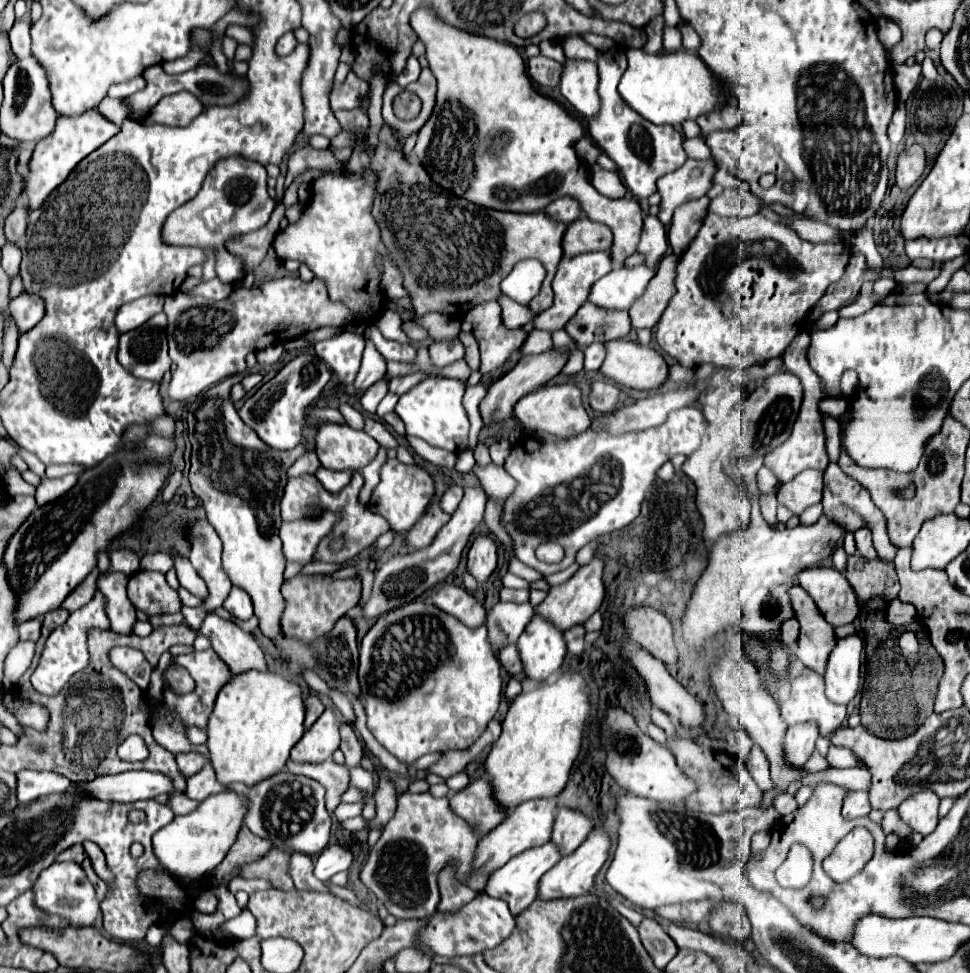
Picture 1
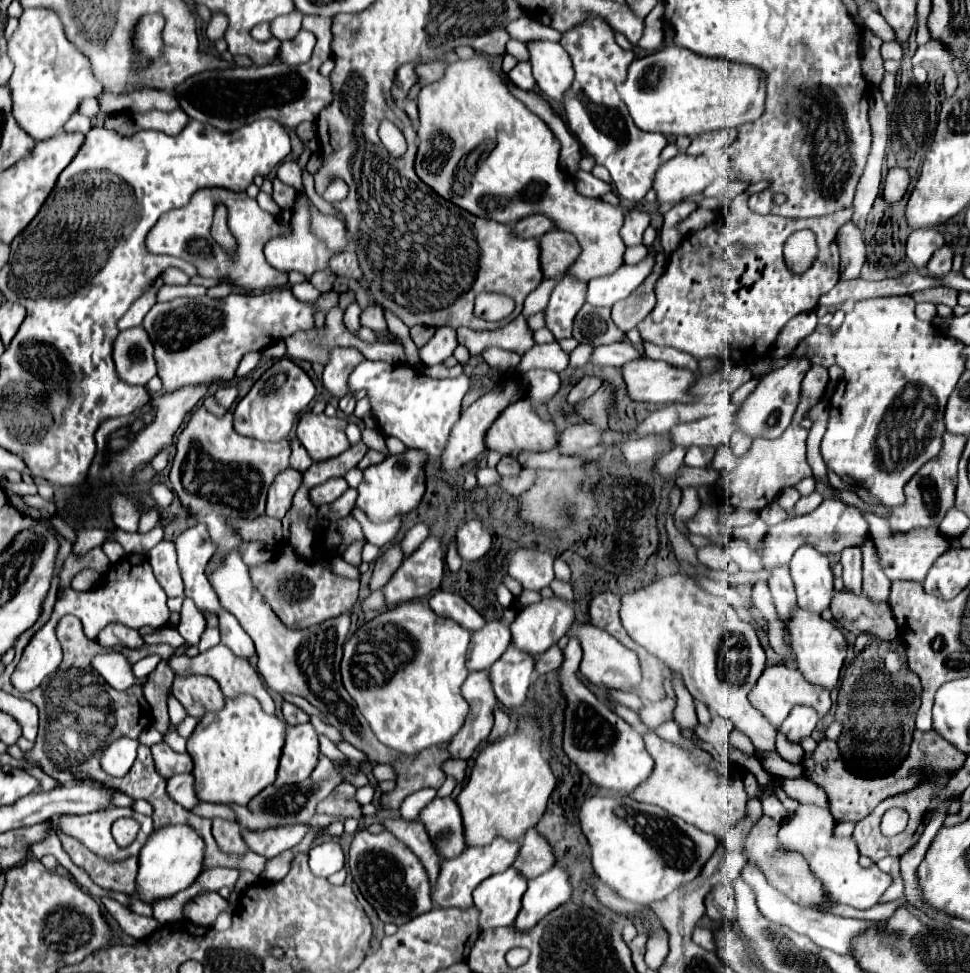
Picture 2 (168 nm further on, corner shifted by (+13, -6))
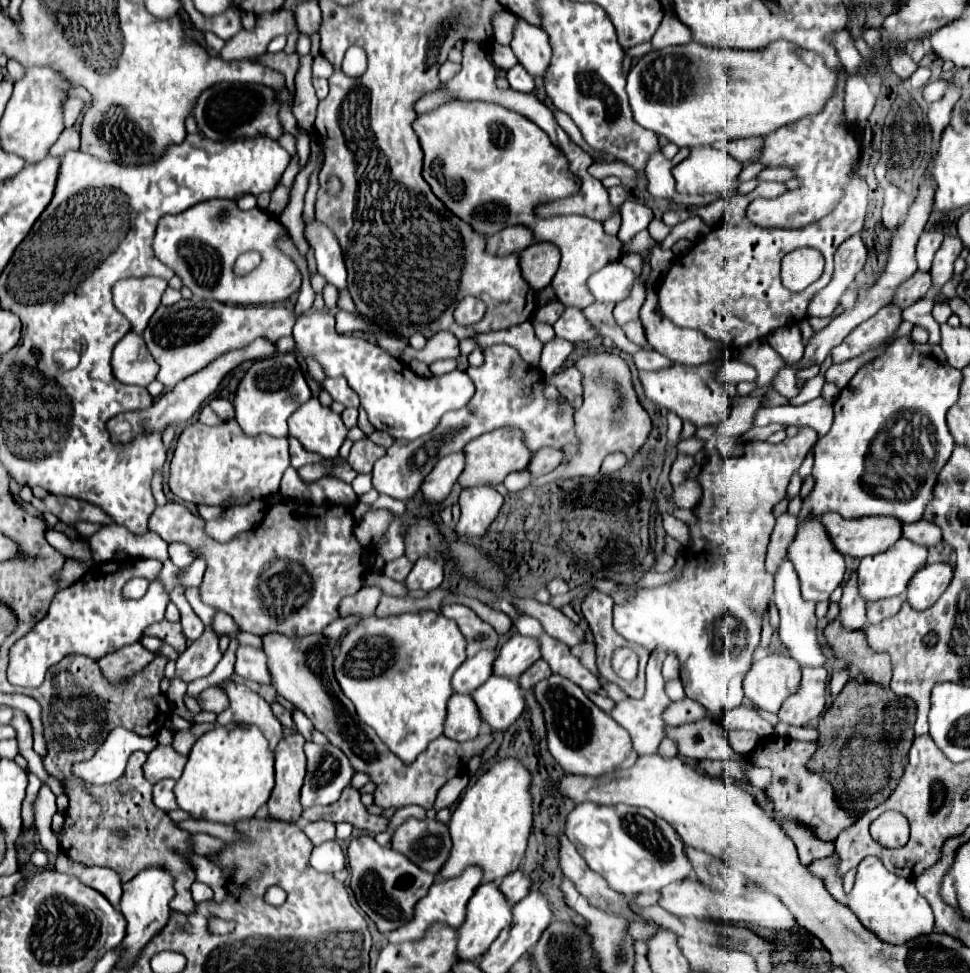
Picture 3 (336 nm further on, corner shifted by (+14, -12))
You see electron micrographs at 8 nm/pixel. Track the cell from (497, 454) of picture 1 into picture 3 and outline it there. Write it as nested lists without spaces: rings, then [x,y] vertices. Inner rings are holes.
[[[464,488],[460,494],[460,508],[462,516],[456,524],[456,534],[464,540],[480,538],[486,534],[490,522],[496,518],[504,498],[496,490],[480,490],[478,488]]]

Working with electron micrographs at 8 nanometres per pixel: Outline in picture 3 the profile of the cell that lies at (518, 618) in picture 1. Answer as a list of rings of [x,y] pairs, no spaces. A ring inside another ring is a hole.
[[[488,648],[486,652],[478,652],[474,658],[464,660],[464,664],[460,664],[452,678],[454,692],[472,692],[482,686],[492,674],[492,664],[496,656],[498,648]]]

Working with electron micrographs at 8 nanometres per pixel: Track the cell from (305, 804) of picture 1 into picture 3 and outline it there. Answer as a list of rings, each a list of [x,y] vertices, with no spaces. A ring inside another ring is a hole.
[[[306,742],[304,752],[308,758],[308,772],[300,792],[302,808],[336,802],[340,792],[350,786],[356,772],[348,756],[332,744],[318,746],[314,742]]]

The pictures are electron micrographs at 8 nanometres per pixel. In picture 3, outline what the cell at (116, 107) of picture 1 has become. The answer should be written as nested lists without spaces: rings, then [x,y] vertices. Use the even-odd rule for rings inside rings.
[[[64,128],[60,138],[56,140],[56,144],[50,148],[50,154],[64,156],[64,152],[76,150],[76,148],[80,148],[80,132],[76,128]]]

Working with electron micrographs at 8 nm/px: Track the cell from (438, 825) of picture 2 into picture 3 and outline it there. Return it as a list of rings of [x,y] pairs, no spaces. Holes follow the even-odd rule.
[[[408,818],[392,834],[392,848],[408,856],[426,872],[438,874],[452,850],[448,824],[436,818]]]

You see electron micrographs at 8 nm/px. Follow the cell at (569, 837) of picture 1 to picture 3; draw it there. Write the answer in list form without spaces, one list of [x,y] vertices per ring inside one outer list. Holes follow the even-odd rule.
[[[518,868],[516,872],[504,876],[504,880],[500,882],[500,890],[506,894],[506,898],[512,904],[522,900],[530,892],[530,888],[532,888],[532,882],[528,880],[528,874],[522,868]]]

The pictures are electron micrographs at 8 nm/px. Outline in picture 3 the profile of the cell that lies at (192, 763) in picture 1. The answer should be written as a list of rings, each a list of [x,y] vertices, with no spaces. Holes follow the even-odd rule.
[[[156,746],[144,764],[144,776],[148,782],[156,784],[158,780],[172,778],[178,780],[184,772],[186,756],[180,756],[172,746]]]

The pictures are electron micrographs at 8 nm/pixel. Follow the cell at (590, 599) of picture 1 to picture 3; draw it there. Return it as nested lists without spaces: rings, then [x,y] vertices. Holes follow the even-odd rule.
[[[512,634],[498,652],[498,658],[494,664],[494,674],[516,678],[540,658],[542,658],[542,652],[540,652],[538,638]]]

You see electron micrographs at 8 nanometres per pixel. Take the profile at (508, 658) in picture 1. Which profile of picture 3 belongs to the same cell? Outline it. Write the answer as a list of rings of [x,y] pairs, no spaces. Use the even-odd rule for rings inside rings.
[[[452,694],[448,700],[448,718],[444,734],[456,742],[474,740],[484,730],[480,712],[470,694]]]

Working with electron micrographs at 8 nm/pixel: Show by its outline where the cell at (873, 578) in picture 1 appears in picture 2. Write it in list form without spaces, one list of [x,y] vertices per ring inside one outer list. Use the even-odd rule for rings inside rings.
[[[841,590],[833,596],[831,612],[835,622],[853,634],[865,632],[883,642],[897,640],[897,624],[889,604],[873,604],[865,596]]]

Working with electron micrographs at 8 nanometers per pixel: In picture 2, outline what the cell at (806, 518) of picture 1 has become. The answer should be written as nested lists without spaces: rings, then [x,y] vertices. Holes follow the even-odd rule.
[[[813,492],[809,496],[801,496],[795,504],[795,514],[807,514],[809,510],[815,510],[823,502],[823,496],[819,492]]]

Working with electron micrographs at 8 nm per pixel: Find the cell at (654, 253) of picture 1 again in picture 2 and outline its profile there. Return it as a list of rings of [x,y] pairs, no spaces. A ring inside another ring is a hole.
[[[629,210],[625,212],[625,222],[621,226],[621,238],[627,246],[635,246],[641,244],[641,236],[645,232],[645,228],[649,226],[651,218],[647,212],[639,212],[639,210]]]

